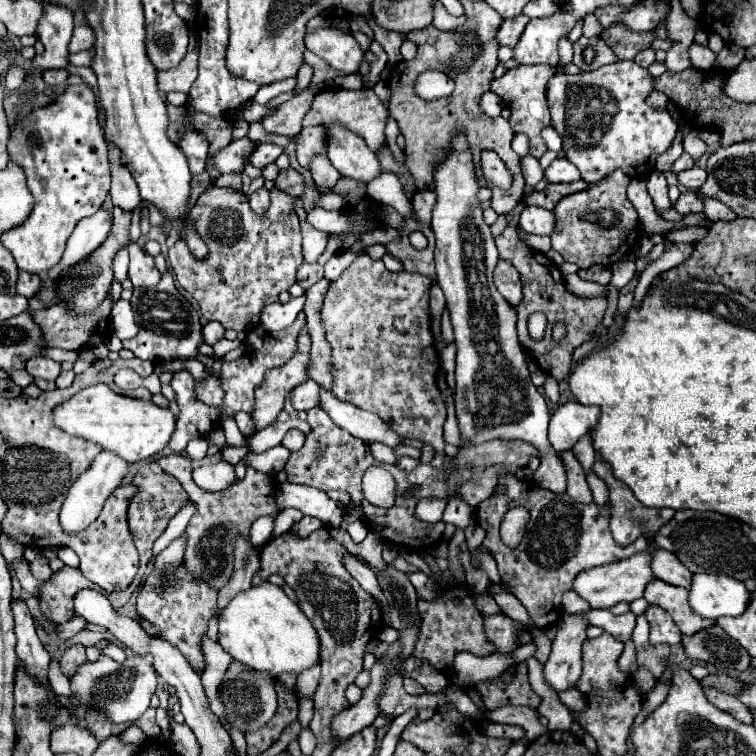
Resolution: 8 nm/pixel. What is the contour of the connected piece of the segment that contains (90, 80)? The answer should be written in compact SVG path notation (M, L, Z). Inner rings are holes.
M68 66L66 72L68 72L68 74L80 74L82 80L84 80L86 84L90 84L90 86L94 88L94 94L98 96L98 90L96 90L96 76L94 76L94 72L92 72L90 68L84 68L84 66Z

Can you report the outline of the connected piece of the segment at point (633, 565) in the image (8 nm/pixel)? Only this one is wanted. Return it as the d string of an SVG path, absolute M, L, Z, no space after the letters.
M652 548L638 552L630 558L624 558L624 560L612 562L612 564L604 564L604 568L592 568L588 572L580 572L580 576L574 580L574 590L586 602L590 602L590 608L610 608L618 602L632 602L644 594L644 588L652 580L656 580L654 572L650 568L650 560L652 560Z

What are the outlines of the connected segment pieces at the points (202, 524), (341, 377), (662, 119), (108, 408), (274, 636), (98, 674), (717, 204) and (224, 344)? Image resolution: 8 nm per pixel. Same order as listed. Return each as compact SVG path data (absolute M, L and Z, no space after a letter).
M168 454L168 456L162 456L158 460L158 464L164 472L168 472L176 480L180 480L180 484L188 492L190 500L196 504L196 512L194 512L190 524L186 526L188 542L186 542L186 550L184 550L184 566L196 580L202 580L210 588L220 590L234 572L232 556L234 556L236 538L244 536L250 544L252 522L260 516L276 516L278 514L278 508L276 508L278 486L274 484L274 476L262 474L262 472L254 470L252 466L246 466L246 476L242 480L236 480L232 486L228 486L220 494L214 494L214 492L206 492L196 486L196 482L192 480L192 460L188 456Z
M362 254L358 256L342 274L340 278L336 278L326 296L324 296L324 306L322 306L322 324L324 324L324 332L326 332L326 340L332 348L332 378L334 378L334 386L330 388L330 392L342 400L342 402L348 402L348 404L354 404L362 410L368 410L368 412L374 412L378 414L394 432L398 432L400 436L404 438L410 438L410 440L422 440L426 444L430 444L434 448L434 458L430 462L432 468L436 470L444 470L444 440L442 440L442 426L444 426L444 420L446 420L446 406L444 406L444 400L440 396L440 390L438 390L438 374L440 374L440 368L442 368L442 362L440 362L440 354L436 350L436 342L434 342L434 336L430 332L430 286L432 286L432 280L428 276L422 276L422 274L408 274L408 272L388 272L384 262L382 260L372 260L370 256Z
M618 60L616 64L602 66L592 72L580 72L574 76L558 70L550 78L546 98L552 114L552 126L560 132L560 136L564 136L566 158L572 164L576 164L586 182L598 182L610 176L616 168L624 170L632 178L644 176L650 170L654 170L656 156L670 148L678 124L666 108L652 108L646 104L646 98L652 90L654 78L646 72L646 68L640 68L634 60Z
M96 384L80 390L74 398L58 406L54 412L54 422L64 432L92 440L94 444L100 444L104 450L116 452L128 462L148 460L160 454L168 446L176 430L176 418L168 408L160 408L150 400L120 396L106 384Z
M270 582L252 586L222 610L218 642L234 660L252 670L272 672L274 678L284 672L300 674L320 662L320 640L312 622L304 616L298 604L282 592L280 586Z
M100 656L98 662L94 662L94 664L86 662L84 666L80 666L80 672L76 672L76 676L72 676L70 684L72 684L74 698L80 704L104 710L104 714L112 722L132 722L148 710L150 698L158 686L158 674L152 666L150 656L144 656L144 658L130 656L130 658L126 658L126 664L122 664L122 666L108 656Z
M704 200L704 214L712 220L712 222L718 222L718 220L736 220L736 214L726 206L722 204L720 200Z
M222 338L220 342L216 342L216 346L212 346L214 348L214 352L218 354L218 356L224 356L224 354L228 354L230 350L234 350L234 348L240 348L240 340L234 340L234 342L230 342L230 340L226 340L226 338Z

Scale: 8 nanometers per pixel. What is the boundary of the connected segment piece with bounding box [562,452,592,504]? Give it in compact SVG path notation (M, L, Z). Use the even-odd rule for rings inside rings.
M562 452L562 460L564 460L564 468L568 474L568 490L566 494L580 502L580 504L590 504L592 502L592 490L586 482L586 474L580 466L580 462L574 458L572 452Z

